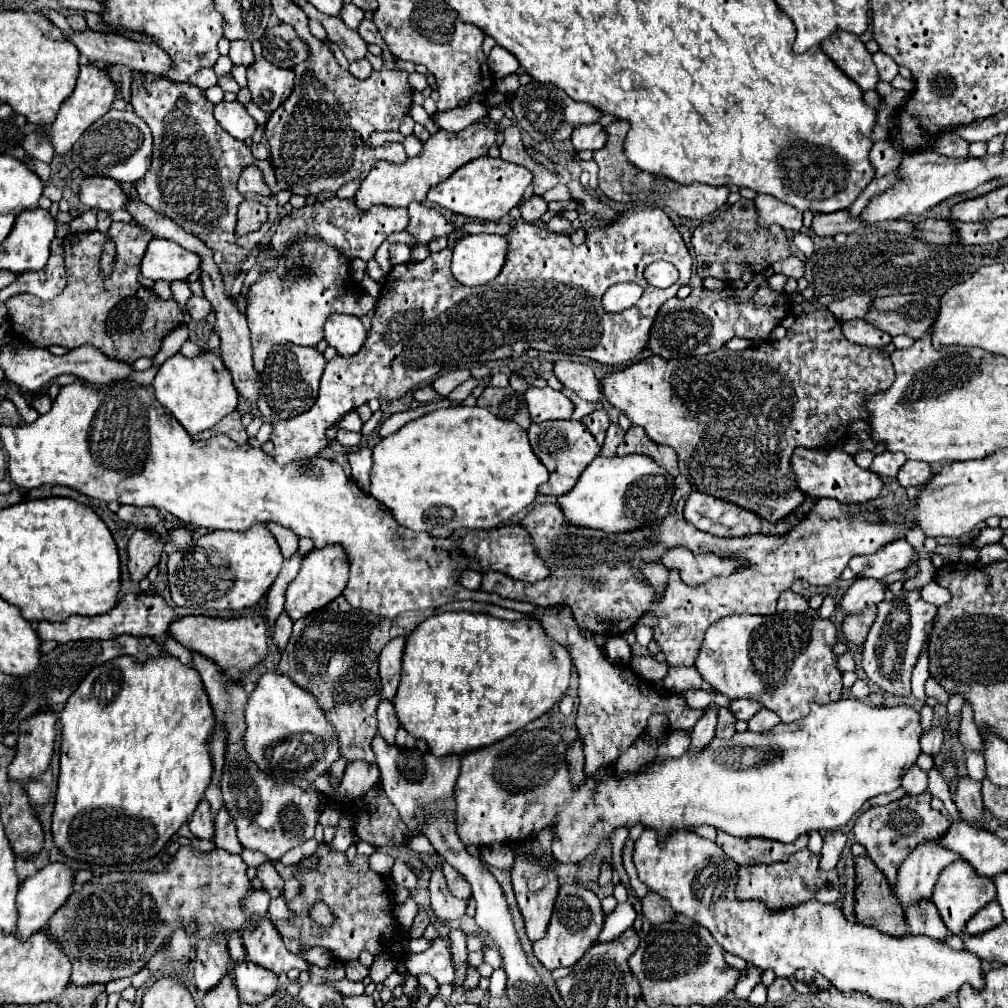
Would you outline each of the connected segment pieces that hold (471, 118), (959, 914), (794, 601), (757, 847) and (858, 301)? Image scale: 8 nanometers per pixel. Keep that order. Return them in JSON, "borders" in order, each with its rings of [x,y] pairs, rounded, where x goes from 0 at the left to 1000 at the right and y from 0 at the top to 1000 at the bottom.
{"borders":[[[[462,104],[462,106],[452,106],[442,112],[433,112],[431,120],[437,128],[442,130],[458,130],[464,124],[468,124],[472,118],[478,118],[480,112],[474,112],[474,104]]],[[[946,854],[944,858],[940,858],[933,866],[927,886],[925,886],[925,896],[931,900],[933,910],[937,912],[940,924],[944,924],[946,928],[952,928],[952,924],[956,922],[960,912],[986,892],[988,892],[988,878],[984,876],[984,872],[980,872],[976,868],[970,870],[970,866],[964,862],[964,858],[960,858],[956,854]]],[[[786,584],[774,588],[772,606],[800,606],[800,604],[802,604],[802,596],[796,590],[788,588]]],[[[712,826],[712,834],[710,836],[732,858],[754,858],[754,856],[766,858],[766,856],[778,854],[786,846],[798,842],[802,838],[802,828],[794,828],[788,836],[778,838],[774,834],[736,832],[736,830],[726,830],[722,826]]],[[[845,293],[825,301],[821,307],[825,309],[825,313],[833,314],[833,318],[841,318],[841,316],[857,314],[857,311],[861,311],[861,307],[865,305],[865,299],[867,295],[863,293]]]]}

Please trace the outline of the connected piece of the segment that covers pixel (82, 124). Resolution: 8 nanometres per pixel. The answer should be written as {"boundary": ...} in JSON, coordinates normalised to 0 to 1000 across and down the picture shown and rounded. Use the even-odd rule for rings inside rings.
{"boundary":[[[85,63],[79,66],[79,74],[77,74],[77,82],[75,88],[71,92],[71,96],[67,96],[67,100],[63,100],[63,104],[60,106],[60,112],[56,116],[56,120],[48,126],[42,126],[48,134],[50,140],[56,148],[56,154],[65,154],[71,144],[77,140],[77,136],[93,122],[97,120],[101,114],[105,114],[111,106],[111,100],[119,94],[119,84],[115,80],[111,80],[111,76],[107,74],[107,70],[101,66],[95,66],[91,63]]]}

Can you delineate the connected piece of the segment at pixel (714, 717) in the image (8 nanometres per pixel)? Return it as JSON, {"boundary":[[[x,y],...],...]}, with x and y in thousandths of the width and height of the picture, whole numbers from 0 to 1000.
{"boundary":[[[702,699],[698,703],[698,709],[694,711],[694,715],[688,719],[687,739],[685,739],[687,747],[698,743],[702,739],[702,735],[708,731],[708,723],[710,723],[710,715],[712,715],[712,703],[714,701],[710,701],[710,699]]]}

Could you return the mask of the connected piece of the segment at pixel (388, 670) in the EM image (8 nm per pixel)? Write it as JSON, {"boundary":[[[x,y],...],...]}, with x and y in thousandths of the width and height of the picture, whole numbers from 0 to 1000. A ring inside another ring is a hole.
{"boundary":[[[391,632],[377,648],[375,658],[377,658],[381,693],[391,693],[391,689],[393,689],[393,684],[397,678],[401,640],[403,640],[403,632]]]}

